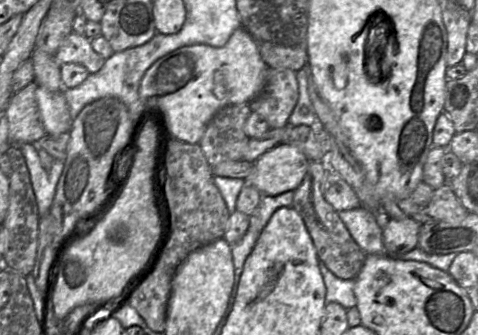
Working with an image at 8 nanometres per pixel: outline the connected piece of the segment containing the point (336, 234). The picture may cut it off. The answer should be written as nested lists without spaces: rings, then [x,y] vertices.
[[[310,161],[306,175],[294,191],[292,207],[302,217],[321,262],[338,278],[355,279],[366,254],[350,235],[337,211],[323,196],[323,179],[328,170],[326,161]]]

